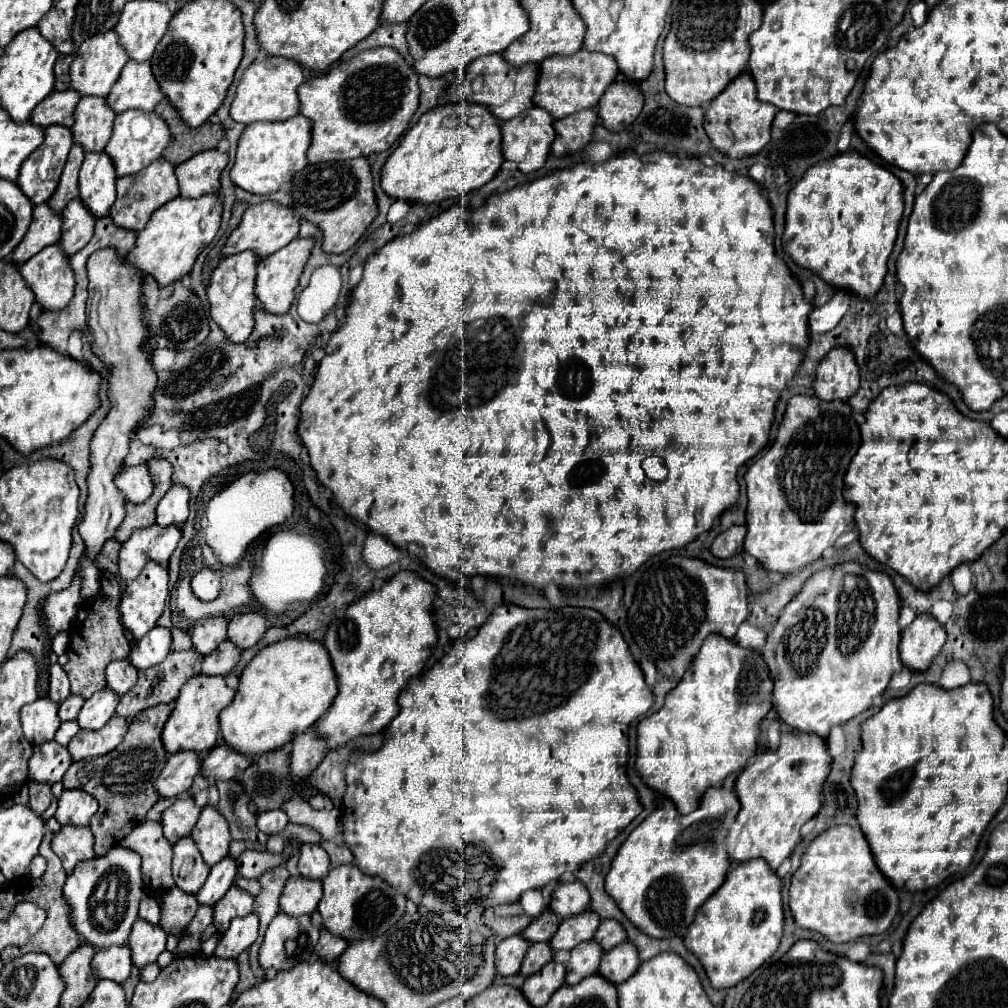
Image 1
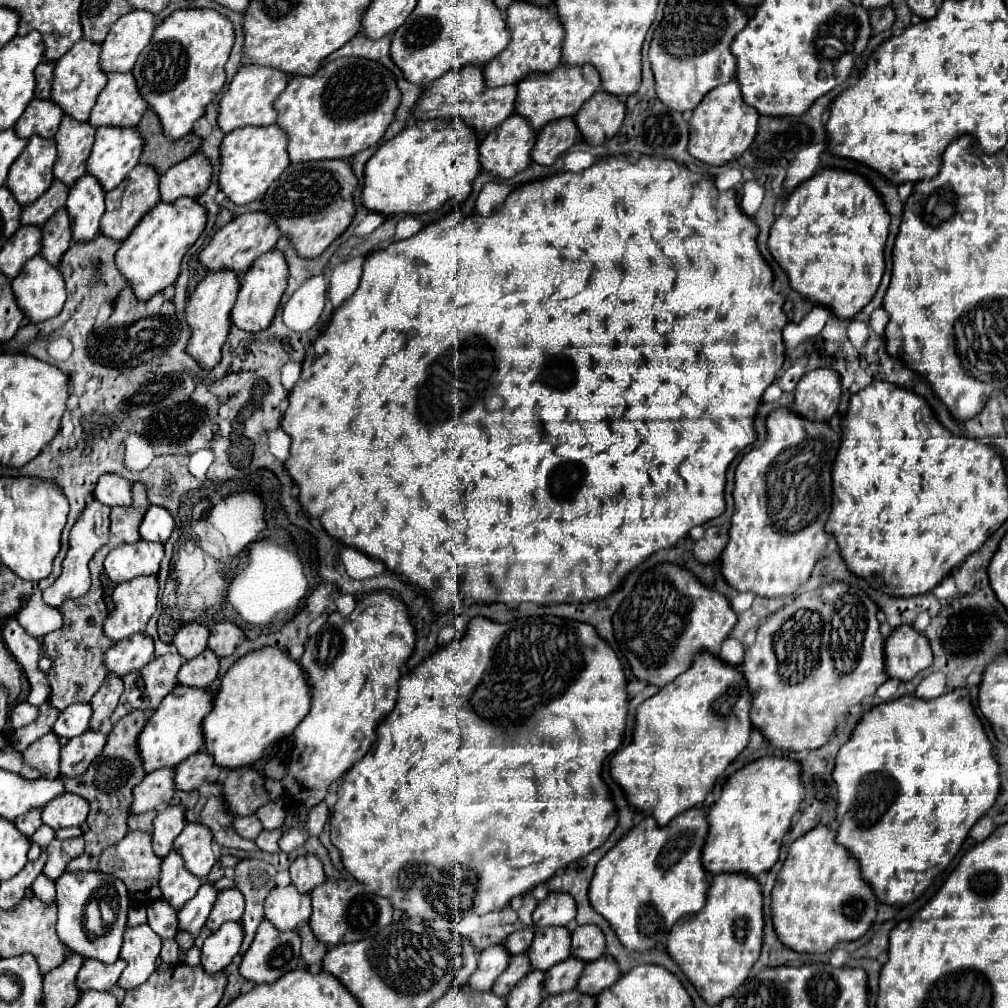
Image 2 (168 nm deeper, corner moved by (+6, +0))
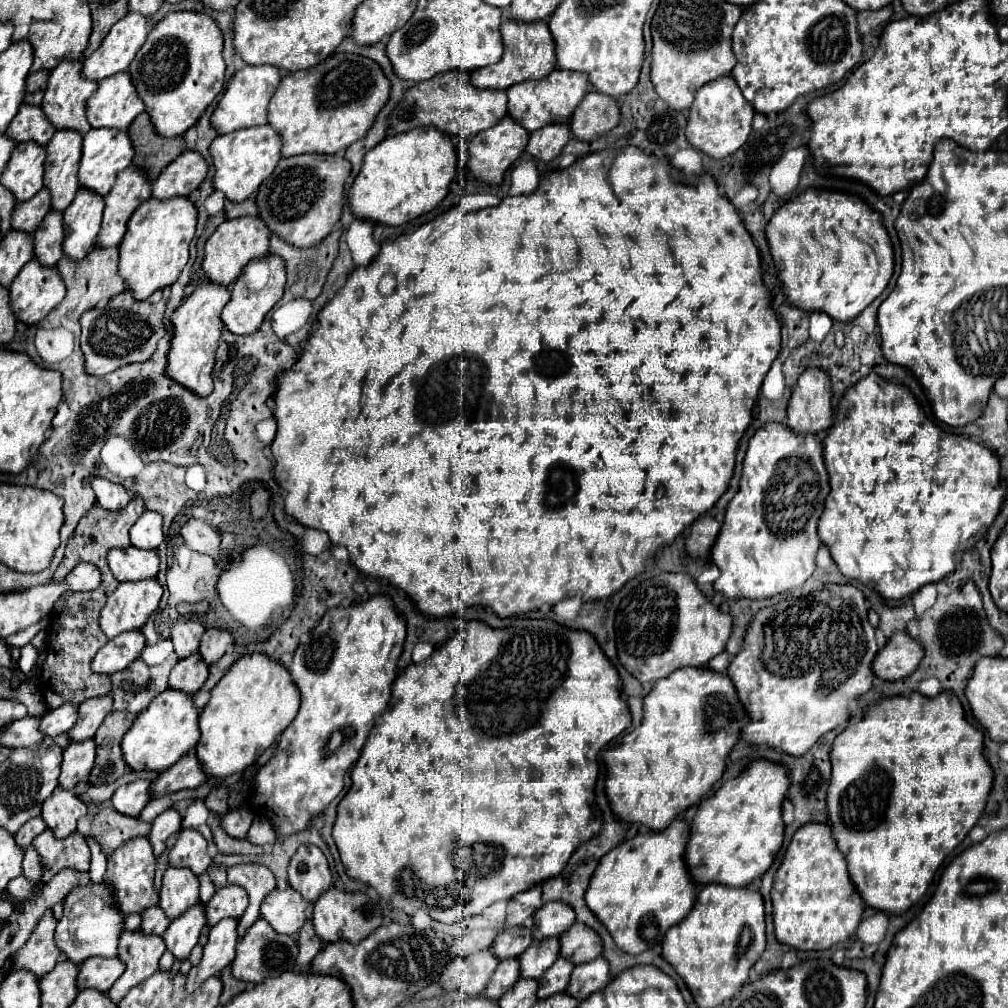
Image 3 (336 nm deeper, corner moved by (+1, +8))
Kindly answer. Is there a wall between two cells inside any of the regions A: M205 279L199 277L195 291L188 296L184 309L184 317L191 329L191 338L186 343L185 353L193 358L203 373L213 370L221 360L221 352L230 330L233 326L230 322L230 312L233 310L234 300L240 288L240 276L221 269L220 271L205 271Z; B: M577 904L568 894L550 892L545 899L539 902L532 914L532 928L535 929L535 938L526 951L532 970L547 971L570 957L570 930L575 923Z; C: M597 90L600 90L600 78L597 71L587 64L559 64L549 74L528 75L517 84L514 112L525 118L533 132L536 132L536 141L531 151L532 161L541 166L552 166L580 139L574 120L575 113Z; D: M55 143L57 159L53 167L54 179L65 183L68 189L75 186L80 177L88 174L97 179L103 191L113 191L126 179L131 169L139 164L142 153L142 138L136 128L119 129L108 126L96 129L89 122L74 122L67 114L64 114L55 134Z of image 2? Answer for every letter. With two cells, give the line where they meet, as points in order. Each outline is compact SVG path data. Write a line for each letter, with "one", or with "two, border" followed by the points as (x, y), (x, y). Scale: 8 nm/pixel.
A: one
B: two, border (570, 927), (567, 925), (553, 925), (537, 927), (535, 929)
C: two, border (573, 118), (568, 116), (552, 120), (535, 131)
D: two, border (97, 129), (94, 132), (92, 146), (85, 160), (86, 173)

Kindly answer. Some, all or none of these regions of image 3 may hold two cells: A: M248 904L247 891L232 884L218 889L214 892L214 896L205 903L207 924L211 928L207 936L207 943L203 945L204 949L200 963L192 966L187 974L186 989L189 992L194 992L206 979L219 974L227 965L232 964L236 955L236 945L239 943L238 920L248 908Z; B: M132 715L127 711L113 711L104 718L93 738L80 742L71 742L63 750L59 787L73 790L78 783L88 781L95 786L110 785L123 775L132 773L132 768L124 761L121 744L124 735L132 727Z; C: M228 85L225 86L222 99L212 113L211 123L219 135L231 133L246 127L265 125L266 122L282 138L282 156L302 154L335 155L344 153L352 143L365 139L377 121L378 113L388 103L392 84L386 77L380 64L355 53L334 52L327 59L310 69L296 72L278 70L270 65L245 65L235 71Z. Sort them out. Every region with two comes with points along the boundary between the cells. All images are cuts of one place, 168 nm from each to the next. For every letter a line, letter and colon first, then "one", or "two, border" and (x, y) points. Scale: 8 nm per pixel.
A: two, border (237, 920), (232, 917), (225, 917), (211, 926)
B: two, border (93, 738), (96, 744), (95, 758), (87, 778), (88, 780)
C: two, border (282, 72), (279, 83), (269, 99), (266, 115), (267, 121)

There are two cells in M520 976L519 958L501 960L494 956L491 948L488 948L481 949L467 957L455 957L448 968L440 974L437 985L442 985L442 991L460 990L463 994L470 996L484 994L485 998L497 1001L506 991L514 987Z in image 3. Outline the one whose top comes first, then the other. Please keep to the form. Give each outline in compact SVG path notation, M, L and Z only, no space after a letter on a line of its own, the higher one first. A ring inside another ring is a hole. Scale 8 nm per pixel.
M491 948L481 949L467 957L455 957L440 974L437 985L442 985L442 991L460 990L465 995L482 995L500 960Z
M519 958L500 960L497 970L484 989L485 998L497 1001L520 979Z

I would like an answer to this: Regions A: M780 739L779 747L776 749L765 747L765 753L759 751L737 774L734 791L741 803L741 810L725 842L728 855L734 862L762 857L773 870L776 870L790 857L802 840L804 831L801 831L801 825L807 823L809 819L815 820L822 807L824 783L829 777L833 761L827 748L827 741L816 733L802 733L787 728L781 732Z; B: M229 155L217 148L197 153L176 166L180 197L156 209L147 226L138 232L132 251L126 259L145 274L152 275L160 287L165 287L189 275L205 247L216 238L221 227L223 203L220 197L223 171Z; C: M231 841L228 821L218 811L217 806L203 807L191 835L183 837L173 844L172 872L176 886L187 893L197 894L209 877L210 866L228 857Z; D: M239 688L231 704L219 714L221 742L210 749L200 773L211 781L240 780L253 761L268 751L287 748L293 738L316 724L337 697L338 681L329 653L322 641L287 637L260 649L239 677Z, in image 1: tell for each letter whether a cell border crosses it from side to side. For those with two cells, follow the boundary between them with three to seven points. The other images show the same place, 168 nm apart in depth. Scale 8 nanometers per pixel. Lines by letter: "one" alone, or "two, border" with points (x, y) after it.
A: one
B: two, border (218, 195), (216, 193), (208, 193), (198, 197), (180, 196)
C: two, border (189, 836), (194, 840), (202, 858), (210, 865)
D: two, border (221, 741), (236, 750), (251, 757)

